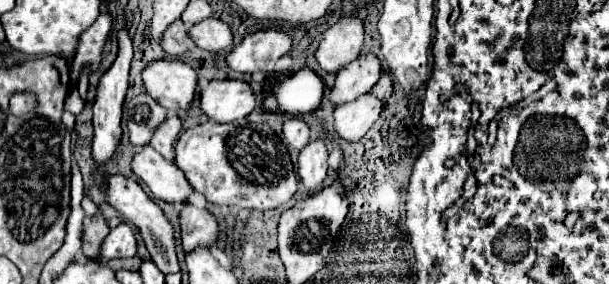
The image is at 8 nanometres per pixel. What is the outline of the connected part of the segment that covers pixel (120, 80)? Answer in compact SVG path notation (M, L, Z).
M124 25L118 31L118 57L112 63L112 67L100 77L98 87L96 87L96 99L94 99L94 117L92 117L92 125L94 125L94 143L92 143L92 157L98 165L106 163L120 137L122 137L122 129L120 129L120 119L122 119L122 103L126 97L126 89L128 89L128 71L130 71L130 61L132 61L132 41L128 35L128 25Z

